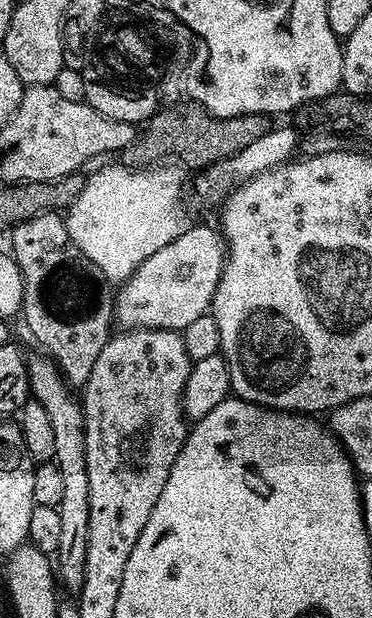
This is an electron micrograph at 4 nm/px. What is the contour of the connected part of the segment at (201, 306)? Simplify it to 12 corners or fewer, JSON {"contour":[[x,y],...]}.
{"contour":[[194,223],[116,289],[122,329],[180,333],[206,315],[225,268]]}

